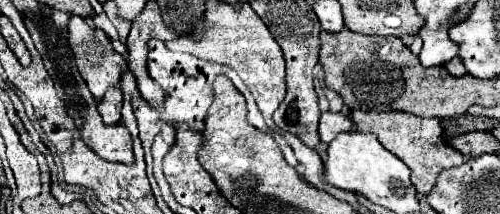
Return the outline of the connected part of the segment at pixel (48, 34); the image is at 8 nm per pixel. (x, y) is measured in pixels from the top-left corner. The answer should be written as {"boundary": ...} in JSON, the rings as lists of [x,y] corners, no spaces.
{"boundary":[[[23,16],[23,22],[25,22],[25,26],[27,26],[27,30],[29,30],[29,34],[31,34],[33,42],[35,42],[37,52],[41,54],[41,58],[45,62],[47,72],[53,76],[55,90],[57,90],[59,98],[65,102],[69,116],[75,120],[75,126],[79,128],[83,142],[97,156],[101,156],[101,158],[105,158],[109,162],[119,162],[119,164],[133,166],[135,158],[133,158],[133,140],[131,140],[131,134],[129,134],[129,130],[123,124],[119,124],[117,128],[109,128],[109,126],[103,124],[101,114],[97,110],[97,100],[89,92],[85,80],[81,78],[81,74],[77,72],[77,66],[73,62],[75,56],[73,56],[71,48],[67,46],[67,32],[59,30],[49,16]]]}

